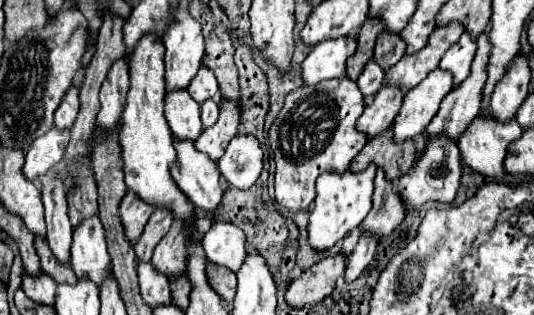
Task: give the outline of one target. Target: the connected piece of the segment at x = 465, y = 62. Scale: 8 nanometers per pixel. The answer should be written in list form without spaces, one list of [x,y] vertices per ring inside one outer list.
[[[463,33],[459,37],[459,43],[451,45],[451,49],[447,49],[447,53],[443,55],[439,67],[453,73],[455,85],[459,85],[461,81],[467,79],[467,75],[471,71],[473,57],[475,57],[475,49],[477,49],[477,43],[471,41],[471,37],[467,37],[467,33]]]

